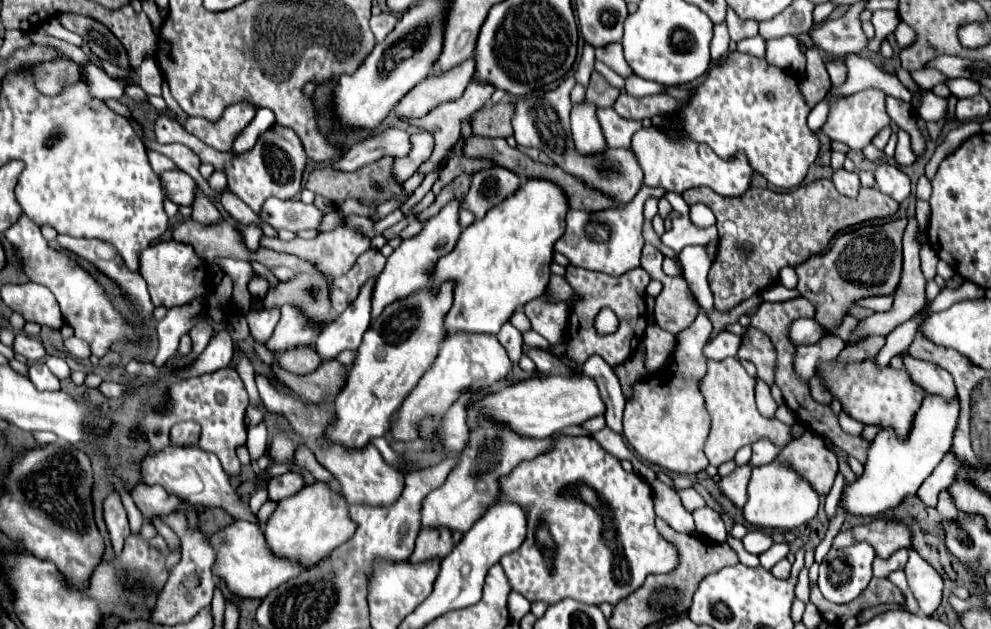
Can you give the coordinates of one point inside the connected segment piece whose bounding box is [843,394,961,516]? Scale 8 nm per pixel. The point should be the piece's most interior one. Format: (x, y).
(895, 468)

